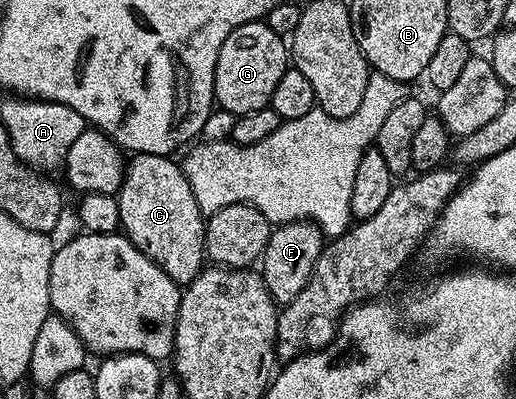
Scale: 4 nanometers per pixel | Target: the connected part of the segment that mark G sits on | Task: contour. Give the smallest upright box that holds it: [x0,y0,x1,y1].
[215,20,288,117]

